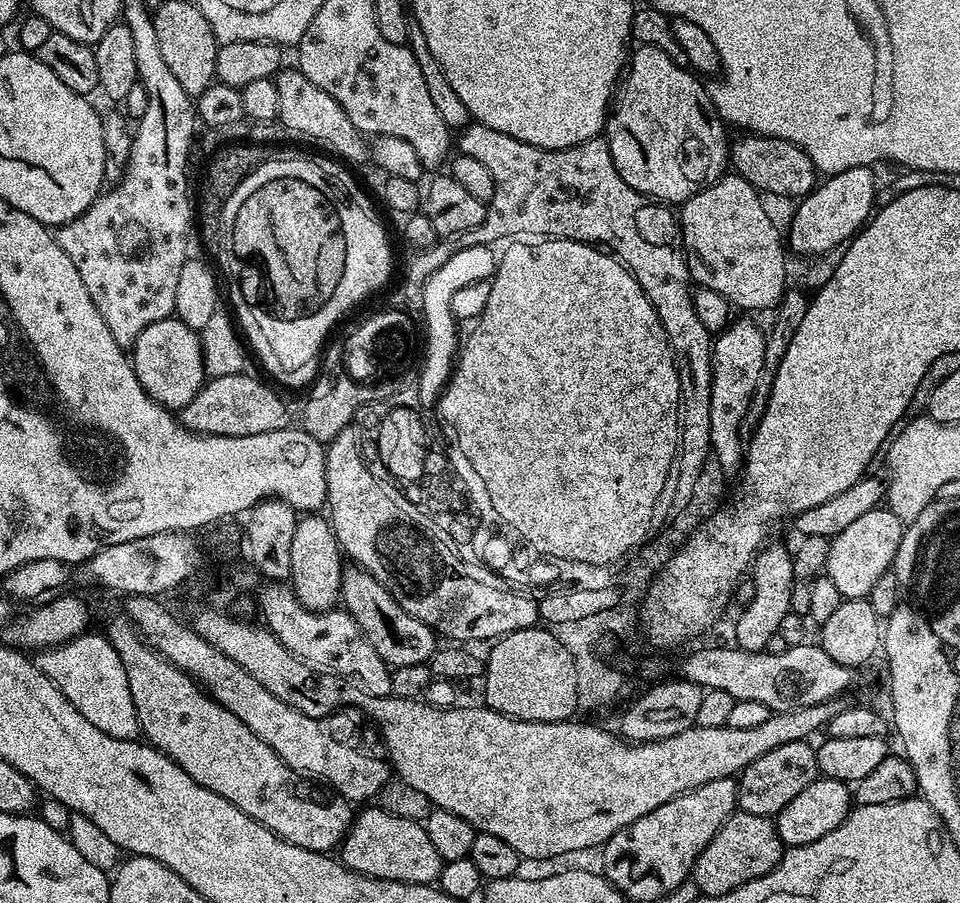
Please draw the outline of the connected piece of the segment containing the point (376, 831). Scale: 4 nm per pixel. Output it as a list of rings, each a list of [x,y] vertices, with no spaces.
[[[379,806],[368,808],[353,819],[338,848],[338,859],[352,872],[379,880],[397,880],[403,884],[435,885],[445,861],[430,842],[423,823],[398,818]]]

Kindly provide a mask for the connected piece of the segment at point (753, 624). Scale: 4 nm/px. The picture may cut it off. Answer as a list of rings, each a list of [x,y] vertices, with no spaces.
[[[771,544],[761,548],[752,561],[750,572],[755,582],[754,598],[740,610],[734,628],[735,645],[748,652],[765,651],[770,638],[781,631],[780,626],[792,610],[791,596],[796,587],[797,565],[792,564],[791,554],[782,545]]]

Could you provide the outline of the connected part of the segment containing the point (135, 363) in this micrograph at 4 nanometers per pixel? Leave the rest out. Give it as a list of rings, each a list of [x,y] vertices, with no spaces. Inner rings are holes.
[[[175,318],[154,322],[138,334],[130,349],[132,368],[138,382],[154,402],[169,410],[184,408],[206,383],[203,350],[197,329],[188,328]]]

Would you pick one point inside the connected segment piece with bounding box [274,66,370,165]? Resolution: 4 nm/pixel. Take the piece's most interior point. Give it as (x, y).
(303, 107)

